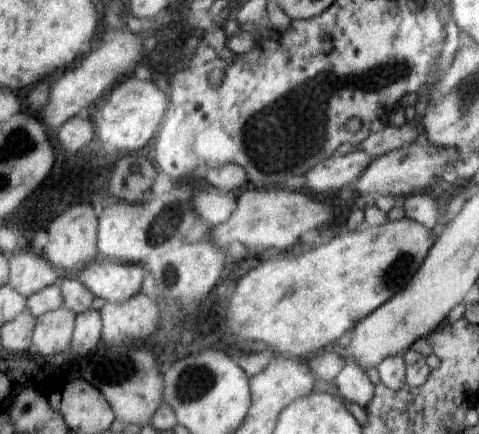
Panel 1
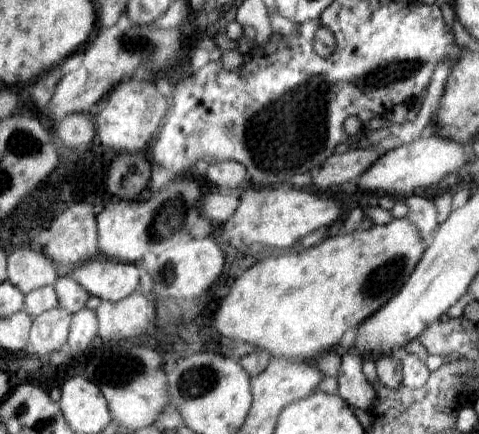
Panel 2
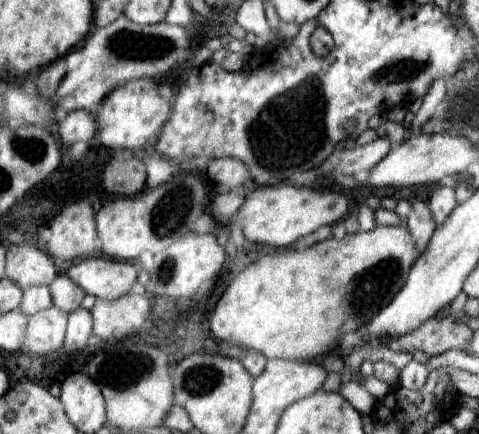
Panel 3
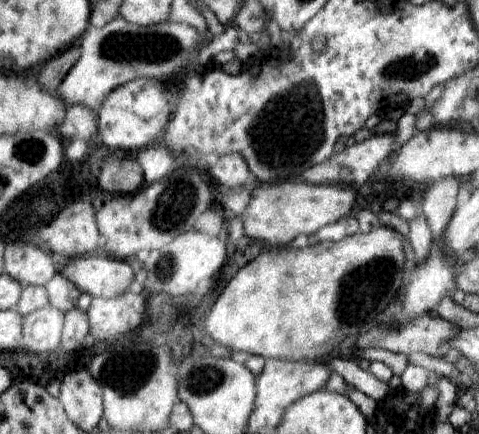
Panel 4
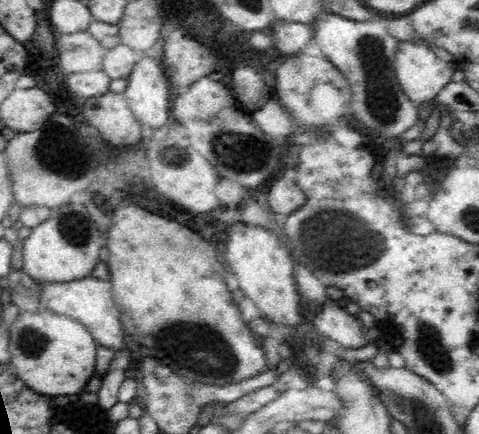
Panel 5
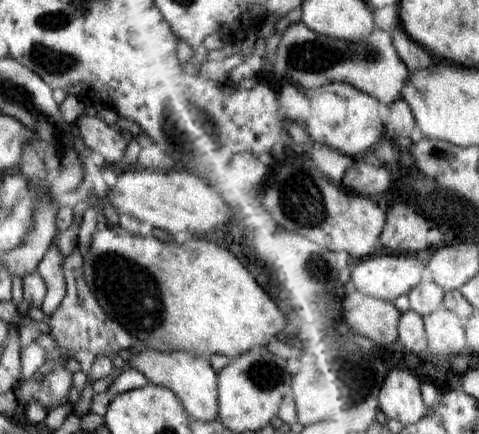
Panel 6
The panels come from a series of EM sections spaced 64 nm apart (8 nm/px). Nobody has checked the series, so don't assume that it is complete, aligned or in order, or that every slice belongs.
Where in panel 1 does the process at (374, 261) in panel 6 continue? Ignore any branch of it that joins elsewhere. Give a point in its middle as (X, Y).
(120, 284)

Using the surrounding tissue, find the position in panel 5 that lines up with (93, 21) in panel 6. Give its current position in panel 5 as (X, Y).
(461, 306)

